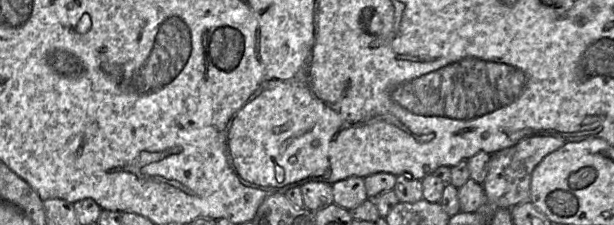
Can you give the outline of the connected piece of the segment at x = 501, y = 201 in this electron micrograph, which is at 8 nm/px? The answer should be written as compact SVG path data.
M532 136L519 141L514 146L490 154L489 171L482 183L487 201L497 208L506 209L530 201L533 170L546 155L561 148L566 142L554 136Z

